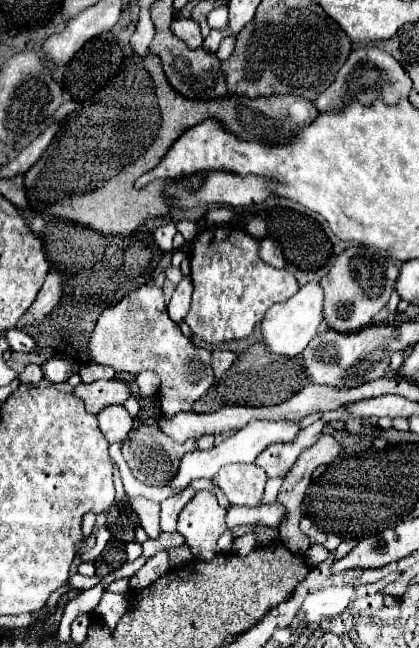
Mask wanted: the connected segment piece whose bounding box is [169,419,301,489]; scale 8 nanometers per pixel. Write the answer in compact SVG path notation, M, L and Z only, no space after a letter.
M253 419L249 421L243 429L233 431L229 437L225 437L221 443L217 443L211 449L205 451L191 451L181 459L181 469L175 475L175 479L169 483L171 487L177 489L185 489L193 479L213 479L217 475L217 471L227 465L227 463L253 463L257 459L257 455L267 449L273 443L287 443L293 441L297 437L297 433L301 431L299 421L267 421L267 419Z

